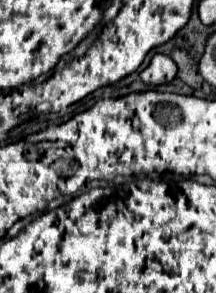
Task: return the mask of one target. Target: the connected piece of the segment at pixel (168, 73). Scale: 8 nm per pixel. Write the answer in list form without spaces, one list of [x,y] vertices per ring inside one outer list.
[[[154,54],[150,66],[144,72],[140,72],[142,82],[148,86],[168,84],[174,80],[174,76],[176,76],[176,64],[172,62],[170,56],[164,54]]]

